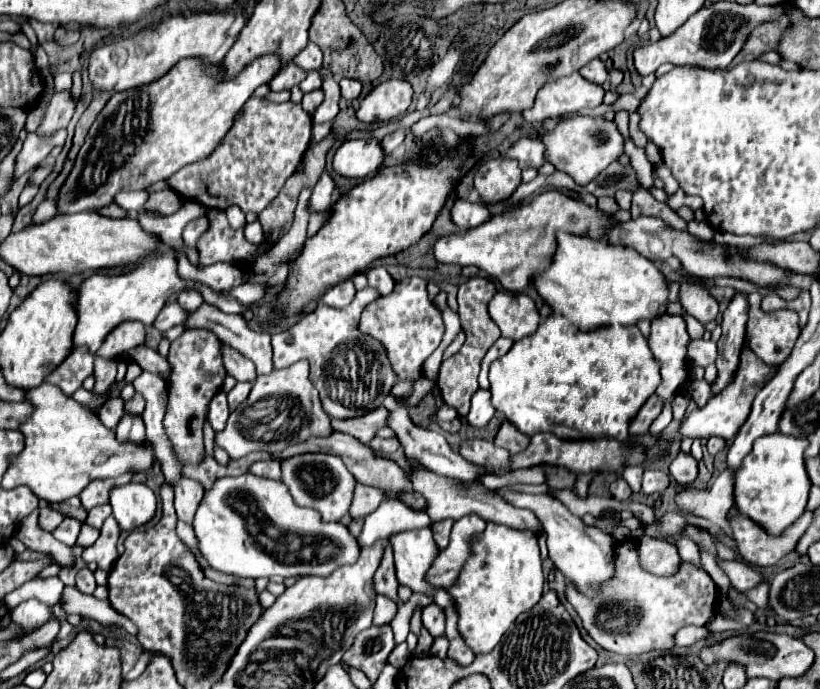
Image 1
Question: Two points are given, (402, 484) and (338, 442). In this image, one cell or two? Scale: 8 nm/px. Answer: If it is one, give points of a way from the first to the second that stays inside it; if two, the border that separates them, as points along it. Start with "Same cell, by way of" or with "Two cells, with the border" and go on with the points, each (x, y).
Same cell, by way of (369, 461)

